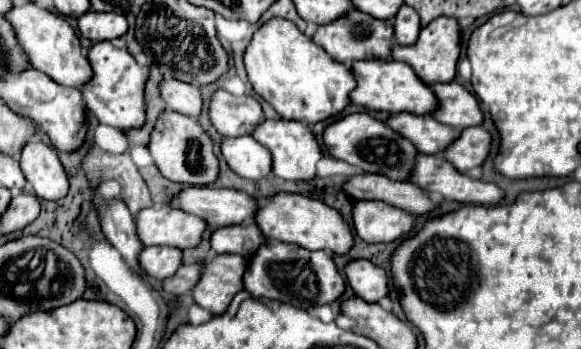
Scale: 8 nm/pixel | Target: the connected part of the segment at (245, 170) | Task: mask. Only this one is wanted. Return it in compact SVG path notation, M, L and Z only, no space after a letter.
M251 136L223 138L221 152L223 152L223 158L229 164L229 168L243 178L259 180L271 172L269 150L265 150Z

